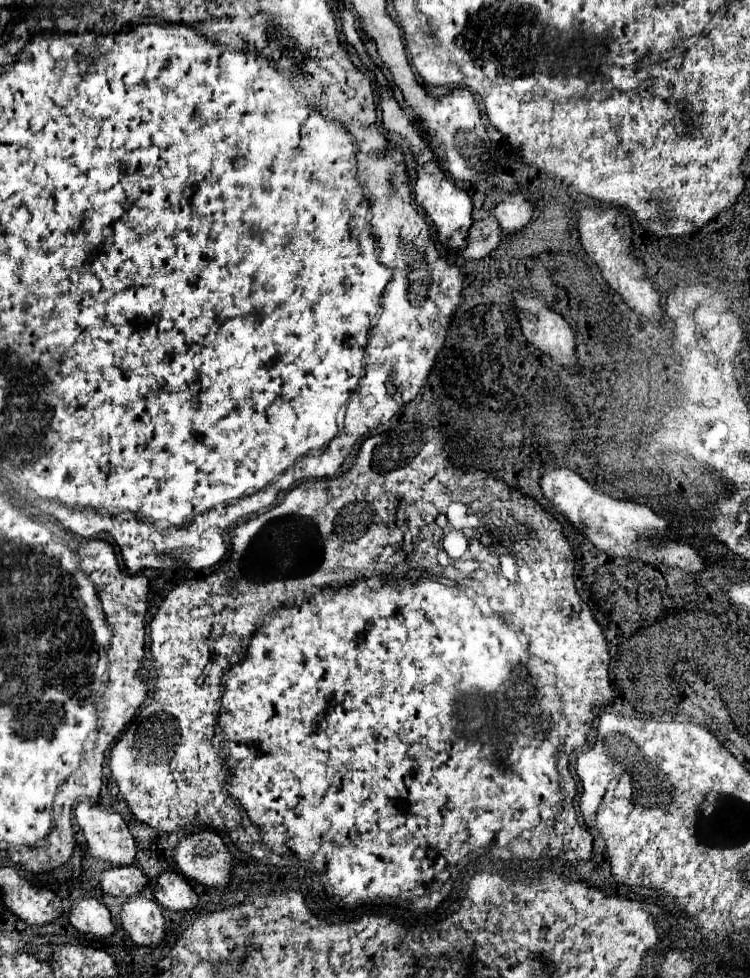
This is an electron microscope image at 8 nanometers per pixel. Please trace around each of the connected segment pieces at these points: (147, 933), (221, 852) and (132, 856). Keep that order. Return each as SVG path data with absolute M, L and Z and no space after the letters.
M132 896L122 906L120 922L138 946L156 948L164 942L166 922L162 916L162 908L144 896Z
M198 832L182 838L176 846L176 864L180 872L204 886L226 888L232 876L232 854L222 838L212 832Z
M82 802L76 808L76 820L94 858L114 868L132 866L136 862L136 842L120 814Z

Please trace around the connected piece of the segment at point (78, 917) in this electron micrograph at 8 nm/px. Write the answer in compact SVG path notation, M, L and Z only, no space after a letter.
M96 898L76 900L72 904L68 920L82 934L106 938L106 936L112 936L116 932L110 910L102 902L98 902Z

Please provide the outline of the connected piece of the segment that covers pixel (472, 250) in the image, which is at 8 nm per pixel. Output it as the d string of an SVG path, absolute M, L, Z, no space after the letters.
M494 216L474 222L468 236L468 246L460 252L466 260L476 260L488 256L500 244L500 226Z

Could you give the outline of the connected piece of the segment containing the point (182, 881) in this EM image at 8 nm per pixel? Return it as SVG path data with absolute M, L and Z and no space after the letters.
M162 872L154 884L154 896L162 908L174 912L192 910L200 900L188 880L178 872Z

